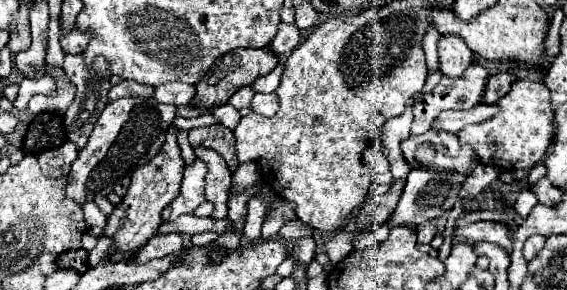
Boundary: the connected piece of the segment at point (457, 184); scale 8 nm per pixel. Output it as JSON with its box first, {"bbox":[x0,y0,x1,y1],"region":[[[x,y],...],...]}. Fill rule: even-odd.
{"bbox":[387,169,463,229],"region":[[[413,169],[407,177],[407,183],[405,183],[405,189],[403,189],[403,195],[397,203],[397,209],[393,211],[391,219],[387,221],[389,229],[397,227],[397,225],[421,225],[425,221],[437,221],[437,219],[443,219],[445,215],[439,215],[441,211],[449,211],[453,209],[453,205],[457,203],[459,199],[459,191],[461,191],[461,183],[463,183],[463,177],[457,175],[457,173],[447,173],[447,171],[435,171],[435,169]]]}

